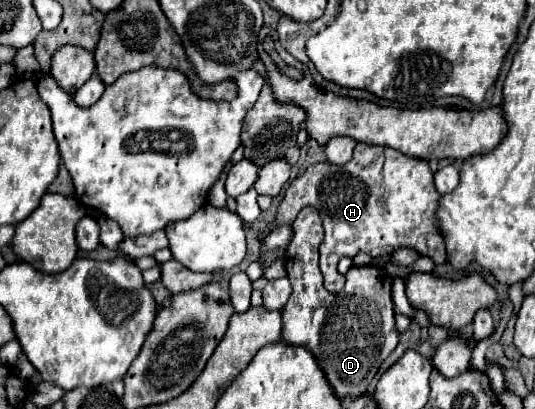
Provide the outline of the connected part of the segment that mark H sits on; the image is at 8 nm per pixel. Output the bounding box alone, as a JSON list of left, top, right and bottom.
[271,142,447,292]

